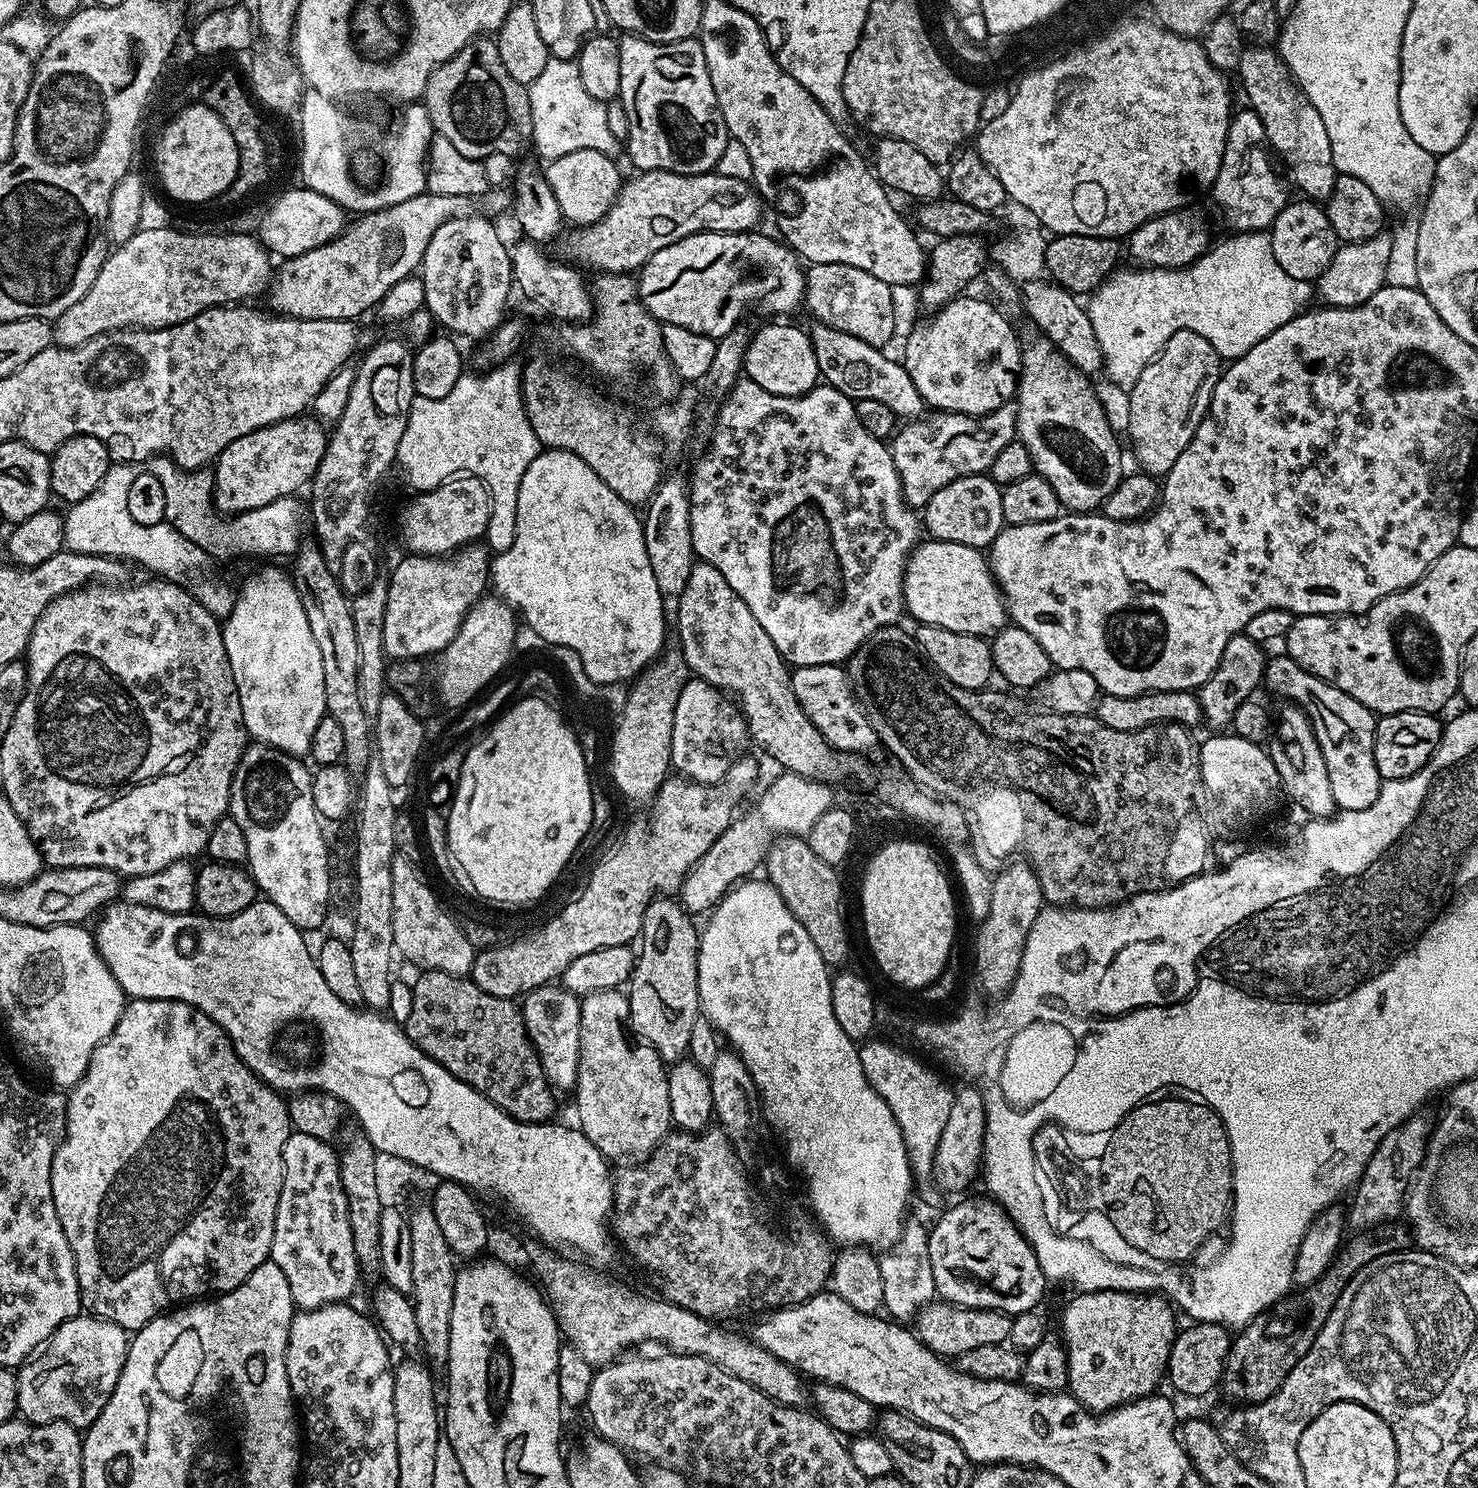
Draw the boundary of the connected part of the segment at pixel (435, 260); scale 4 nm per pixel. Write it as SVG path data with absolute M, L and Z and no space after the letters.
M483 214L450 217L445 224L438 226L438 230L434 230L434 238L430 238L430 246L426 246L422 265L422 273L424 272L423 307L427 308L433 321L439 327L440 324L444 327L441 329L457 337L469 336L470 339L476 340L475 342L483 341L499 327L506 316L504 307L508 304L508 295L514 292L510 248L507 243L504 245L500 241L500 236L492 224L495 223Z

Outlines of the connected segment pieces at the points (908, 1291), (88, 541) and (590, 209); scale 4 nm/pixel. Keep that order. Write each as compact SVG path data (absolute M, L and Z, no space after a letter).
M907 1223L898 1243L893 1244L880 1257L880 1268L884 1284L883 1309L898 1322L910 1321L935 1299L933 1270L930 1263L927 1227Z
M128 462L109 463L102 482L86 494L77 504L71 505L63 513L64 517L64 548L78 554L91 556L111 556L112 536L120 536L120 528L128 524L129 512L124 512L126 494L130 490L130 482L134 482L137 469Z
M579 148L545 165L547 184L553 191L554 198L558 200L560 212L569 223L572 221L576 226L596 224L609 212L624 181L613 160L615 159L609 153L593 148Z

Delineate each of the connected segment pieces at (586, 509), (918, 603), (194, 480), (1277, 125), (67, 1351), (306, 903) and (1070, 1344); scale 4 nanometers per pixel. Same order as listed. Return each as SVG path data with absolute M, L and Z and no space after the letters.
M549 448L540 451L526 466L526 474L522 478L522 486L518 490L518 530L514 542L505 552L497 552L490 560L490 588L495 595L504 600L514 609L519 619L538 638L542 638L545 645L555 646L556 648L569 648L578 654L582 662L582 670L591 678L593 685L596 686L620 686L627 680L632 682L647 668L666 648L664 643L664 632L666 625L663 618L663 594L658 590L657 579L654 578L653 568L650 566L649 555L646 554L646 538L643 536L644 526L641 517L636 517L637 509L628 504L578 454L570 454L566 450Z
M931 538L925 539L917 545L911 556L908 557L908 565L904 567L904 606L907 615L909 617L912 615L916 622L920 624L933 624L934 626L942 626L946 630L958 630L962 634L974 634L975 636L983 636L985 638L995 636L1010 620L1008 609L1004 603L1004 593L1000 591L999 584L996 583L996 579L992 576L992 567L988 565L987 555L978 548L962 546L958 542L946 542L945 540L934 540Z
M153 456L146 470L162 482L166 494L166 520L185 538L200 546L213 561L230 560L234 556L288 556L302 543L300 531L306 528L306 508L296 501L295 495L274 498L256 510L238 512L231 517L232 528L223 524L212 502L213 473L208 470L179 468L169 456Z
M1249 45L1239 60L1236 74L1240 76L1249 107L1257 112L1264 124L1269 147L1286 164L1293 180L1303 191L1301 193L1316 202L1328 199L1338 173L1333 166L1326 126L1313 103L1297 87L1279 53L1265 45Z
M81 1314L62 1322L58 1330L45 1340L16 1372L16 1406L19 1415L29 1424L49 1424L61 1420L75 1428L86 1430L102 1414L122 1372L130 1343L129 1333L122 1326L99 1316Z
M249 743L236 767L230 786L228 816L242 830L246 838L247 871L257 889L294 922L294 926L311 934L324 924L328 899L332 896L332 872L328 869L328 844L324 841L324 828L318 819L311 793L312 775L303 759L288 756L269 744Z
M1102 1290L1101 1292L1081 1292L1075 1293L1076 1297L1064 1308L1064 1313L1060 1316L1064 1341L1062 1347L1068 1354L1068 1386L1067 1391L1076 1399L1083 1408L1089 1412L1102 1413L1110 1412L1114 1408L1121 1408L1123 1404L1128 1404L1132 1400L1141 1400L1143 1396L1151 1396L1157 1391L1160 1379L1165 1379L1168 1371L1168 1359L1172 1343L1176 1341L1178 1323L1176 1324L1177 1309L1165 1297L1154 1292L1119 1292L1118 1290Z

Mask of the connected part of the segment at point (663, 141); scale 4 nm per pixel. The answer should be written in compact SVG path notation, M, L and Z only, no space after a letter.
M624 34L619 37L619 41L620 61L622 62L622 82L620 83L618 104L624 107L624 116L628 119L628 144L626 140L626 152L628 148L628 156L632 159L633 166L640 172L666 170L667 172L686 174L687 176L713 171L718 161L722 158L722 150L726 150L730 137L726 122L722 118L722 110L716 101L714 86L710 82L710 70L706 70L706 54L702 54L702 46L700 45L699 39L679 40L673 44L659 44L658 42L650 42L641 36Z

